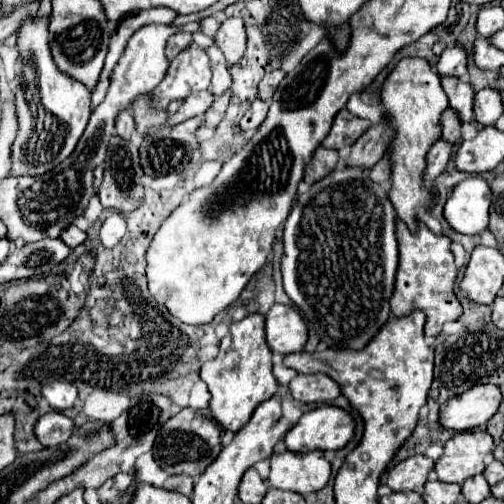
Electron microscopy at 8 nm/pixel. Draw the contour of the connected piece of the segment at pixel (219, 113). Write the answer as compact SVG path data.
M225 92L225 94L221 94L221 96L213 102L213 106L205 112L205 126L217 128L217 124L219 124L219 122L223 120L223 116L225 116L225 110L227 110L227 106L229 106L229 98L231 98L231 94Z

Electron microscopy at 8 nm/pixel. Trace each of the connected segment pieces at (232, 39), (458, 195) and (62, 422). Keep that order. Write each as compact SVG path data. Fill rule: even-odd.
M239 16L225 18L221 28L215 34L215 44L223 50L227 64L235 64L245 54L245 24Z
M479 174L461 180L445 202L445 218L461 234L479 234L489 224L491 188Z
M47 412L35 424L35 436L43 446L59 446L71 436L73 422L61 412Z

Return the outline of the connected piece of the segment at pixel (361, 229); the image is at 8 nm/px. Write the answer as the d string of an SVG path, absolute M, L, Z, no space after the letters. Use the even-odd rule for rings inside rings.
M339 166L309 192L301 194L285 222L281 274L287 296L293 306L313 322L313 328L327 348L361 350L391 318L391 296L395 290L395 276L399 266L399 250L395 238L397 214L381 184L373 182L367 170L353 166Z

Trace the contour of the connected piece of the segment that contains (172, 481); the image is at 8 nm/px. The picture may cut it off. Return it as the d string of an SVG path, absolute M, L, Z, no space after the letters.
M169 476L167 482L163 484L163 488L177 490L185 496L191 496L193 494L193 478L191 476Z

